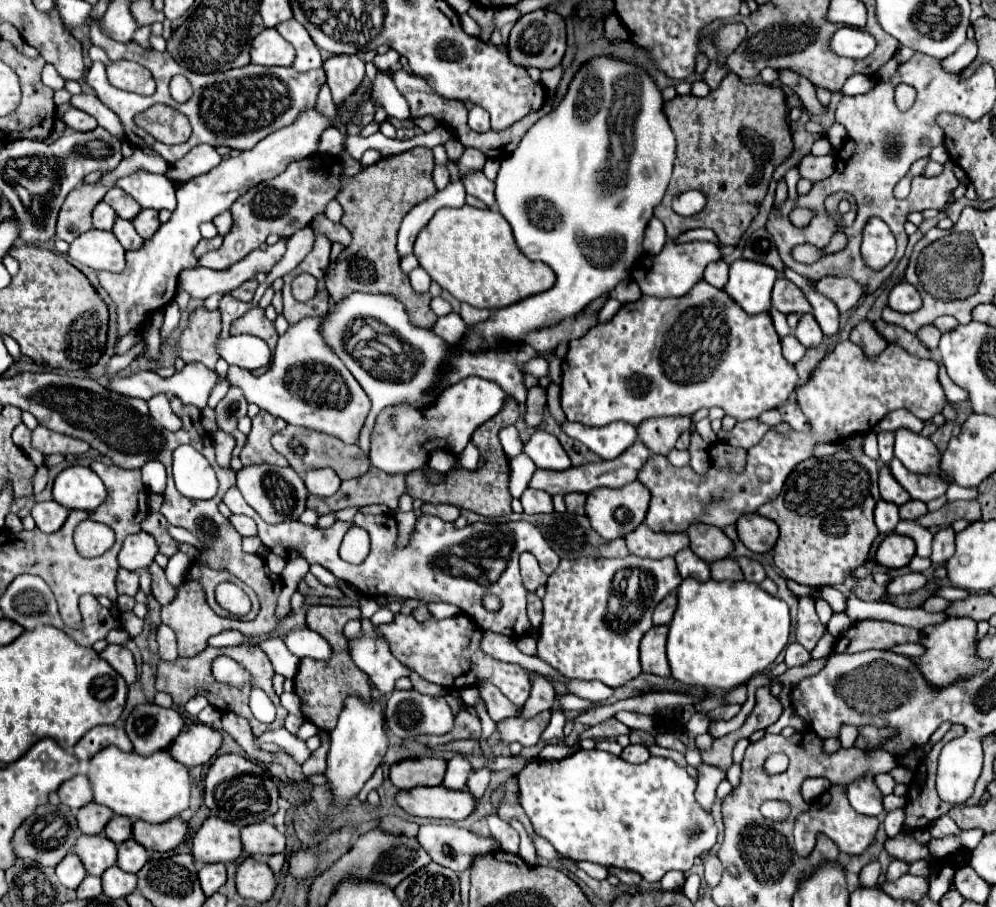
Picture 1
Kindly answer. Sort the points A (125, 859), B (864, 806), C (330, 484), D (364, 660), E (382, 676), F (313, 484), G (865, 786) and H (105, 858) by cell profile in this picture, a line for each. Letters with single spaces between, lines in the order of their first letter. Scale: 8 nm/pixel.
A
B G
C F
D E
H

